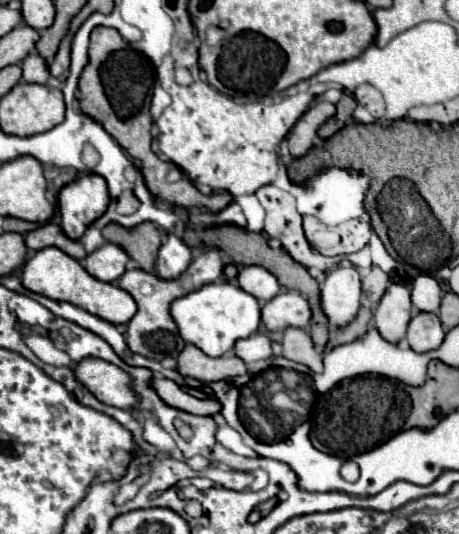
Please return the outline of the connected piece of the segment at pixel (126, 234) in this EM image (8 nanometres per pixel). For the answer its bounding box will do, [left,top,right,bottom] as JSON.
[101,223,161,273]

